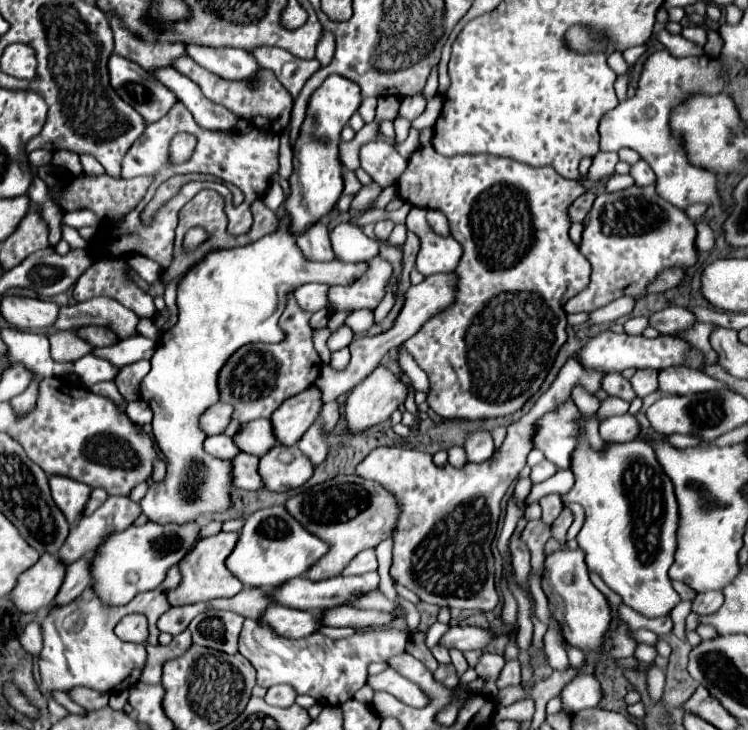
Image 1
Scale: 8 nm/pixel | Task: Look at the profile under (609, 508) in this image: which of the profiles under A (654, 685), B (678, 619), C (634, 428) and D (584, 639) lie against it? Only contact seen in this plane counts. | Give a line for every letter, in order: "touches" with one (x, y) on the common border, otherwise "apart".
A: apart
B: touches (674, 606)
C: touches (621, 441)
D: touches (584, 558)

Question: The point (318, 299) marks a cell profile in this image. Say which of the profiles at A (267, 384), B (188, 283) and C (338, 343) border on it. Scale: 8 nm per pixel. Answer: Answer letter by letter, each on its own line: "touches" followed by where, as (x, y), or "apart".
A: touches (299, 306)
B: touches (312, 281)
C: apart

